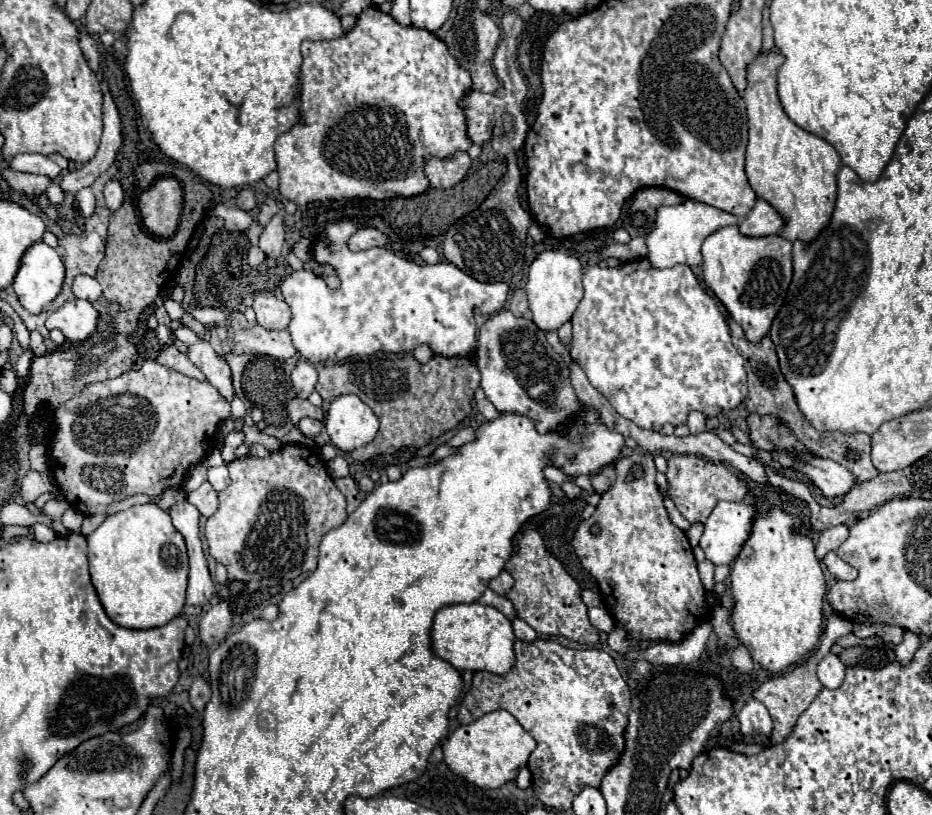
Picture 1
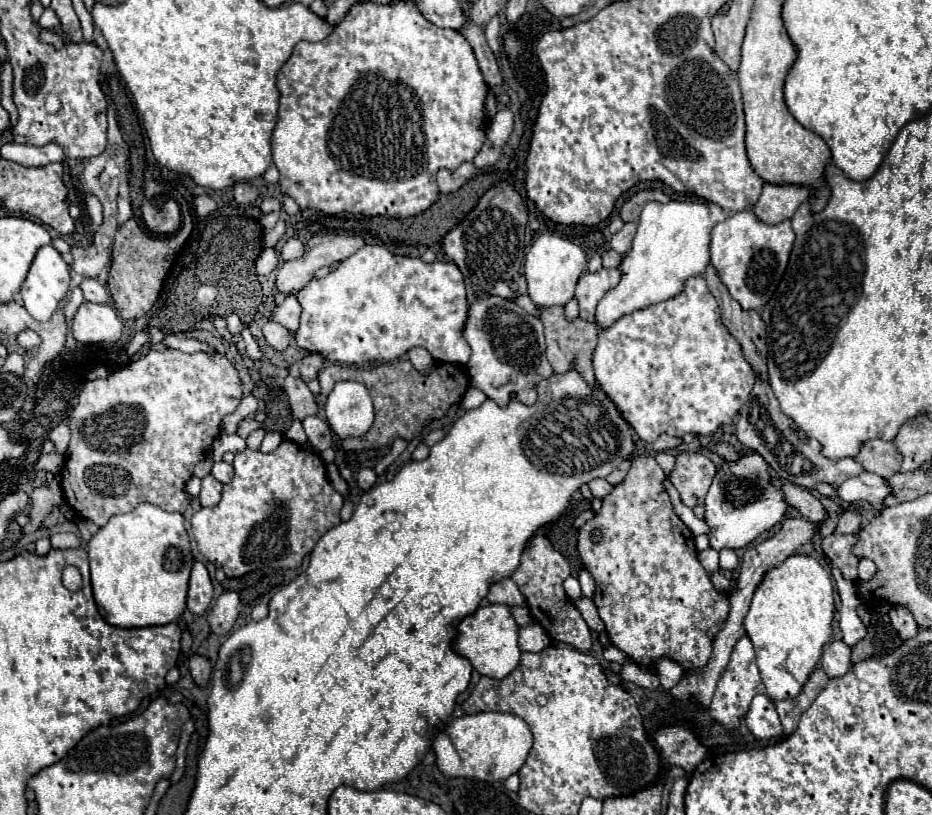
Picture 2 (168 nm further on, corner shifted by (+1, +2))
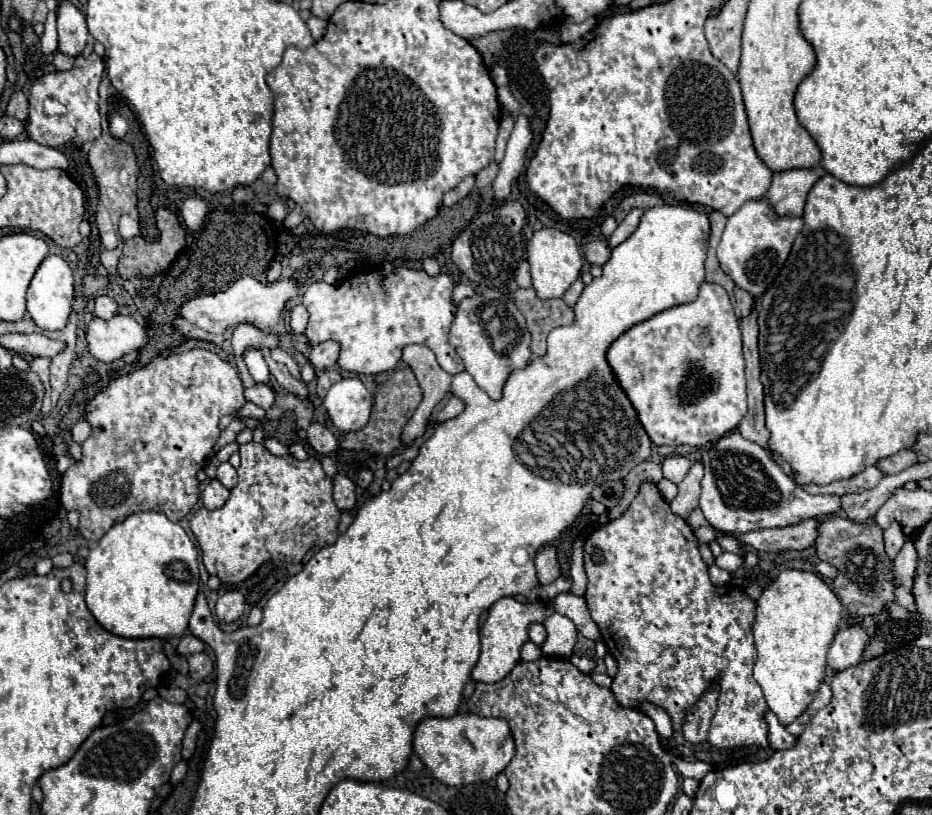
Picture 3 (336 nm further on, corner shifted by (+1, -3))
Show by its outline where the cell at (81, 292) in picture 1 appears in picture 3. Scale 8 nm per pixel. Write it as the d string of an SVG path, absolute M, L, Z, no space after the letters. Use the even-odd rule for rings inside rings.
M97 296L93 314L103 318L103 320L109 320L109 318L113 318L117 314L117 302L113 298L109 298L109 296Z

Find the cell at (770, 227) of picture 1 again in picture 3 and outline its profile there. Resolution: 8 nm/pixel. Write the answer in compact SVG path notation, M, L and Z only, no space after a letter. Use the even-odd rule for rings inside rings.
M795 168L777 172L767 192L767 202L779 216L801 216L811 186L825 174L823 168Z

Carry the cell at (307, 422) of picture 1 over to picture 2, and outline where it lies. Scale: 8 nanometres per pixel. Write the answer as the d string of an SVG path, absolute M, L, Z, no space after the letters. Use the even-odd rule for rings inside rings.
M307 417L303 419L303 427L305 433L309 437L309 443L317 449L317 451L325 451L329 447L333 447L333 431L327 425L327 421L319 419L319 417Z

